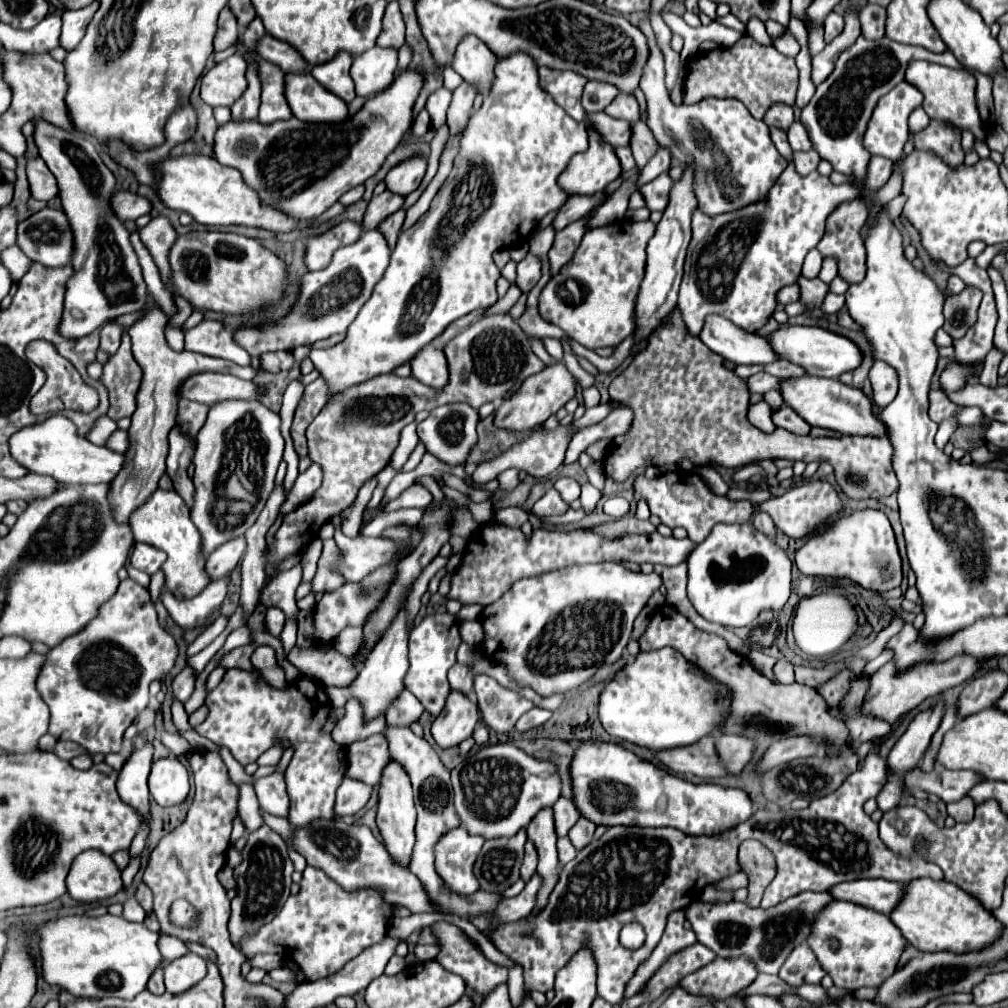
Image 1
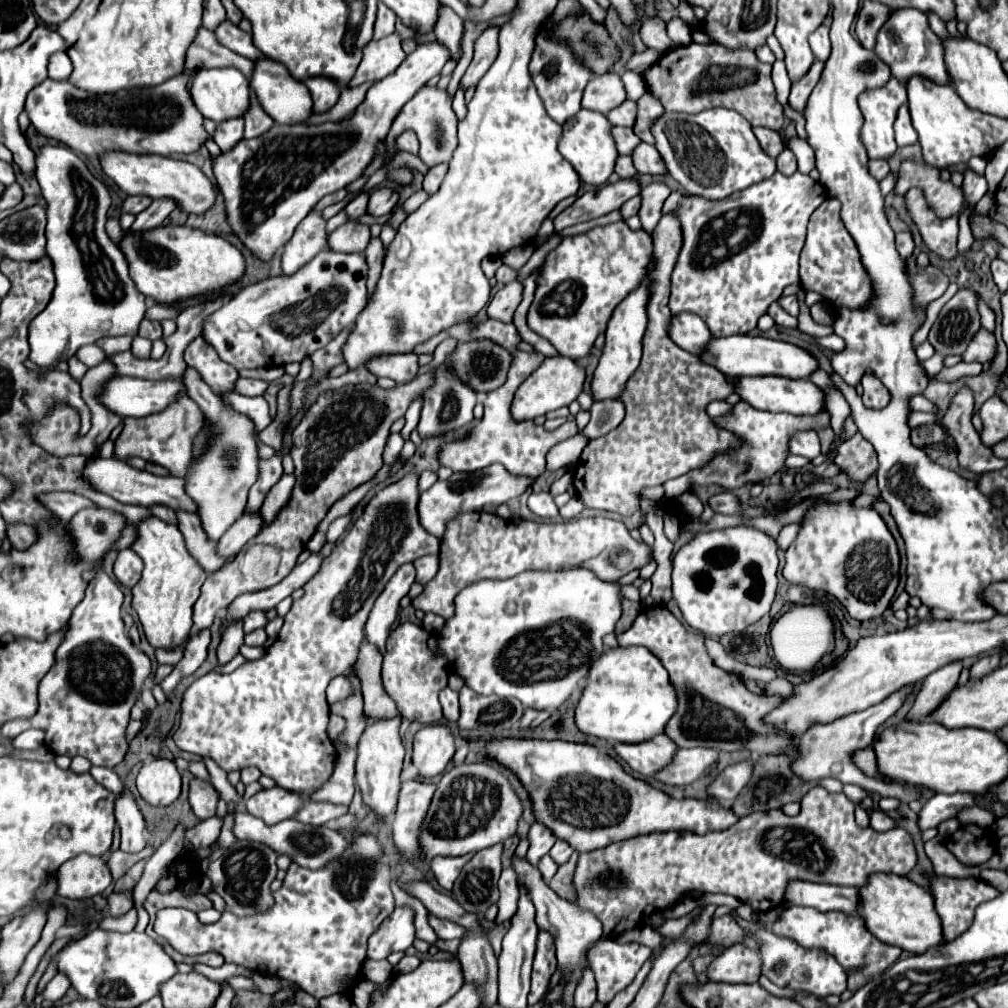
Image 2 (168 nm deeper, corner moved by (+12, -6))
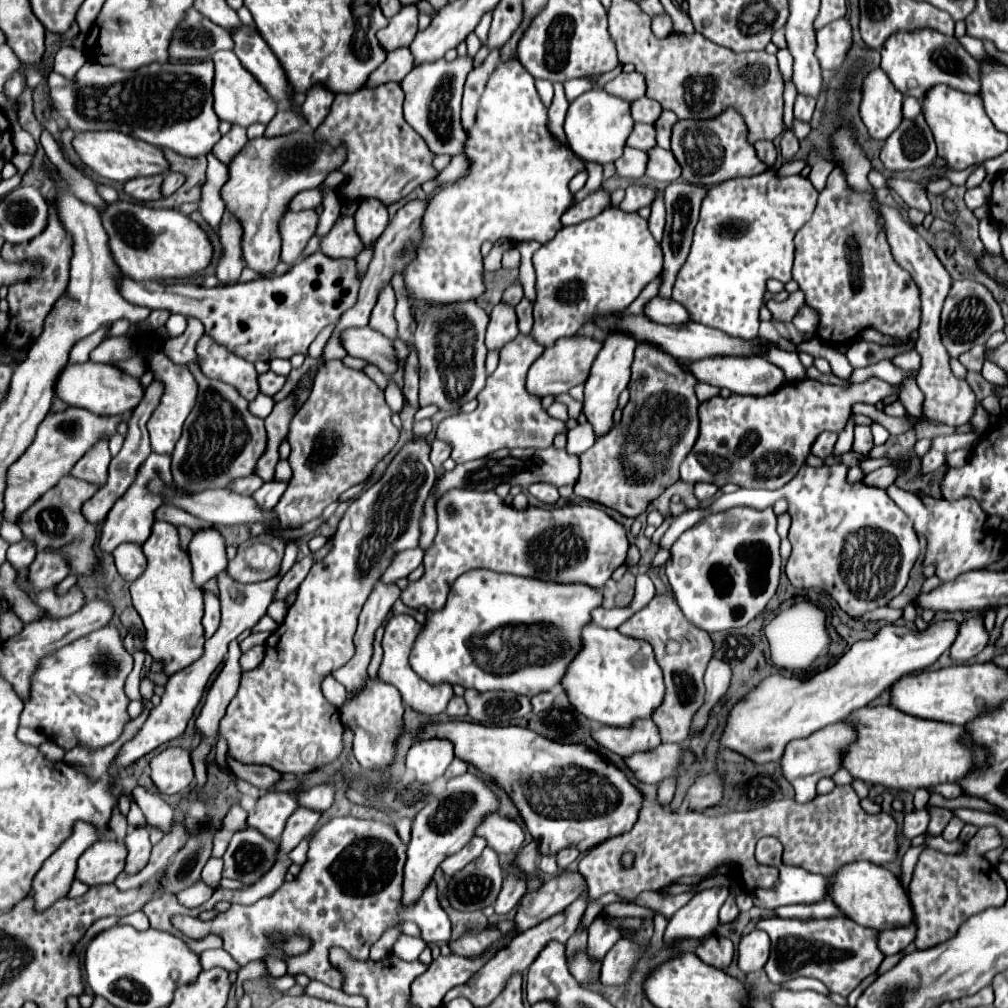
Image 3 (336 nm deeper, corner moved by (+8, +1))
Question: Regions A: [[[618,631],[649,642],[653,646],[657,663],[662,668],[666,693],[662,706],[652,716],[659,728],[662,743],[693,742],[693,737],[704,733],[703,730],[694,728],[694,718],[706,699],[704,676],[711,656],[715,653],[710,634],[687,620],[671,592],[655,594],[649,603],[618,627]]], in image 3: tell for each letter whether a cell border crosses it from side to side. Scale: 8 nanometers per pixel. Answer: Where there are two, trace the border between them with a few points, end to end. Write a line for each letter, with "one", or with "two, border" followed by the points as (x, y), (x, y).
A: one

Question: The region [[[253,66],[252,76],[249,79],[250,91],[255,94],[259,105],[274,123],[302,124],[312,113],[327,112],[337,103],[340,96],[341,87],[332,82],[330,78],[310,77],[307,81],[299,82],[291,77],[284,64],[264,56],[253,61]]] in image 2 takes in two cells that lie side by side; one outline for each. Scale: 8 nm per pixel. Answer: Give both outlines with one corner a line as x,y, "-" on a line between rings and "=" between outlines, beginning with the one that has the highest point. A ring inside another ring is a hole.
257,58
253,61
253,72
249,79
250,91
255,94
259,105
274,123
294,125
302,124
312,115
313,101
304,82
292,78
284,64
271,58
=
310,77
307,78
307,81
304,81
304,84
307,86
313,101
312,113
327,112
337,103
341,87
332,82
330,78

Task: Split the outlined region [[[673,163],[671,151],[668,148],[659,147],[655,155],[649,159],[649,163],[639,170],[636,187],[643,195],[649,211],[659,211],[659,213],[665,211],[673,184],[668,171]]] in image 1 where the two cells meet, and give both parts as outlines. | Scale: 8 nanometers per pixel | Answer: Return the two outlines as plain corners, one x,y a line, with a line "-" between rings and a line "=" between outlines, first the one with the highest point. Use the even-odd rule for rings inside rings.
659,147
659,150
649,159
649,163
640,169
640,175
636,181
636,187
642,187
643,184
651,182
660,176
660,174
668,173
670,166
674,163
671,151
665,147
=
664,173
651,180
651,182
643,184
642,187
638,187
637,191
643,195
646,208
649,211
659,211
659,213
662,213
669,202
672,184
673,179
669,177
668,173

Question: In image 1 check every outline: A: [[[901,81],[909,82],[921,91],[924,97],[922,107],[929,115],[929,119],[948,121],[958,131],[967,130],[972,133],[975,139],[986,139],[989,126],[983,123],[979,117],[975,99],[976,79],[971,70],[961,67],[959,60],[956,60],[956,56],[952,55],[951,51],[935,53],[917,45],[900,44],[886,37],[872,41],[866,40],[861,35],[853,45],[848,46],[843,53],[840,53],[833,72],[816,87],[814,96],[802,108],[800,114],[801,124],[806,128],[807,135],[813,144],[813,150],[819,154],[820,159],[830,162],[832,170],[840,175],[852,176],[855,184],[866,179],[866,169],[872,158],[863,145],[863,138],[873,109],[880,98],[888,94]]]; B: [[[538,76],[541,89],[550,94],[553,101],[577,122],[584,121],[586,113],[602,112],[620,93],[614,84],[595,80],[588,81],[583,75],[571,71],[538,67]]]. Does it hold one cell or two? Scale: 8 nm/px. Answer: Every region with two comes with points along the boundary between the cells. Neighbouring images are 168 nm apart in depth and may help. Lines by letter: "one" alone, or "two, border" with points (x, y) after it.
A: two, border (968, 70), (961, 67), (952, 68), (927, 59), (914, 59), (905, 68), (905, 80)
B: two, border (588, 81), (580, 95), (580, 104), (586, 112)

